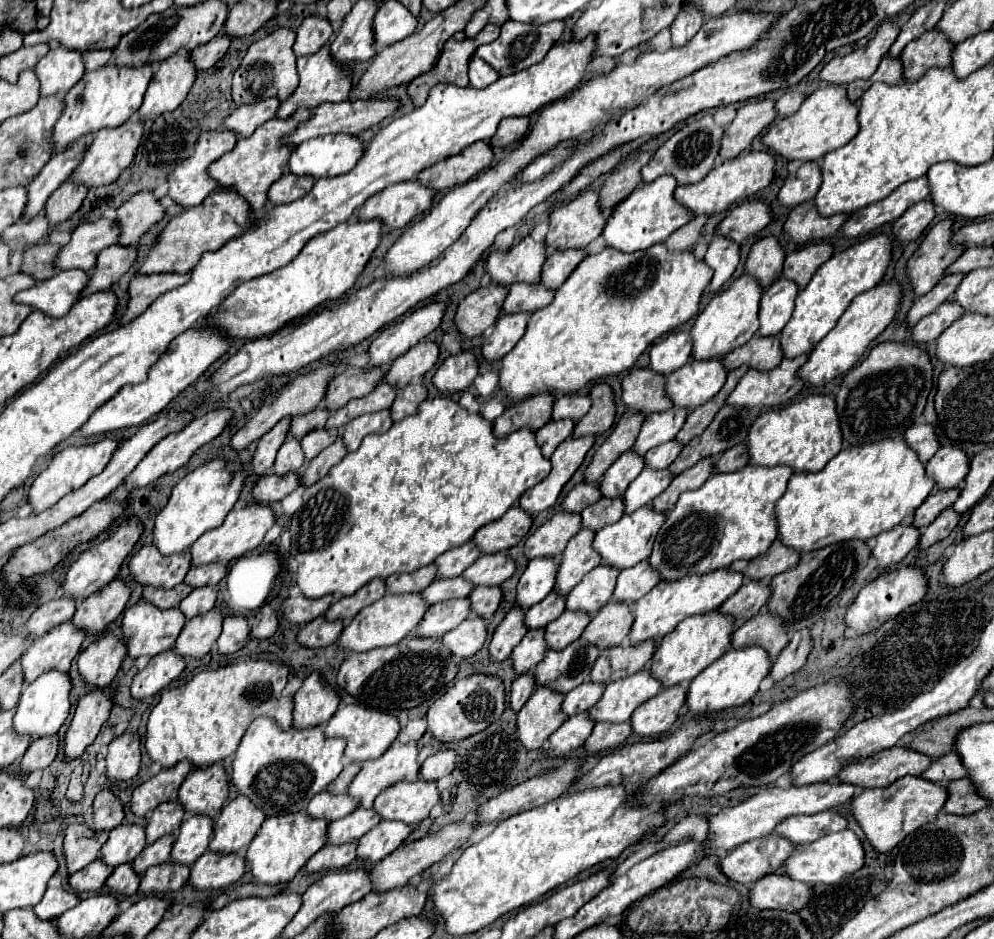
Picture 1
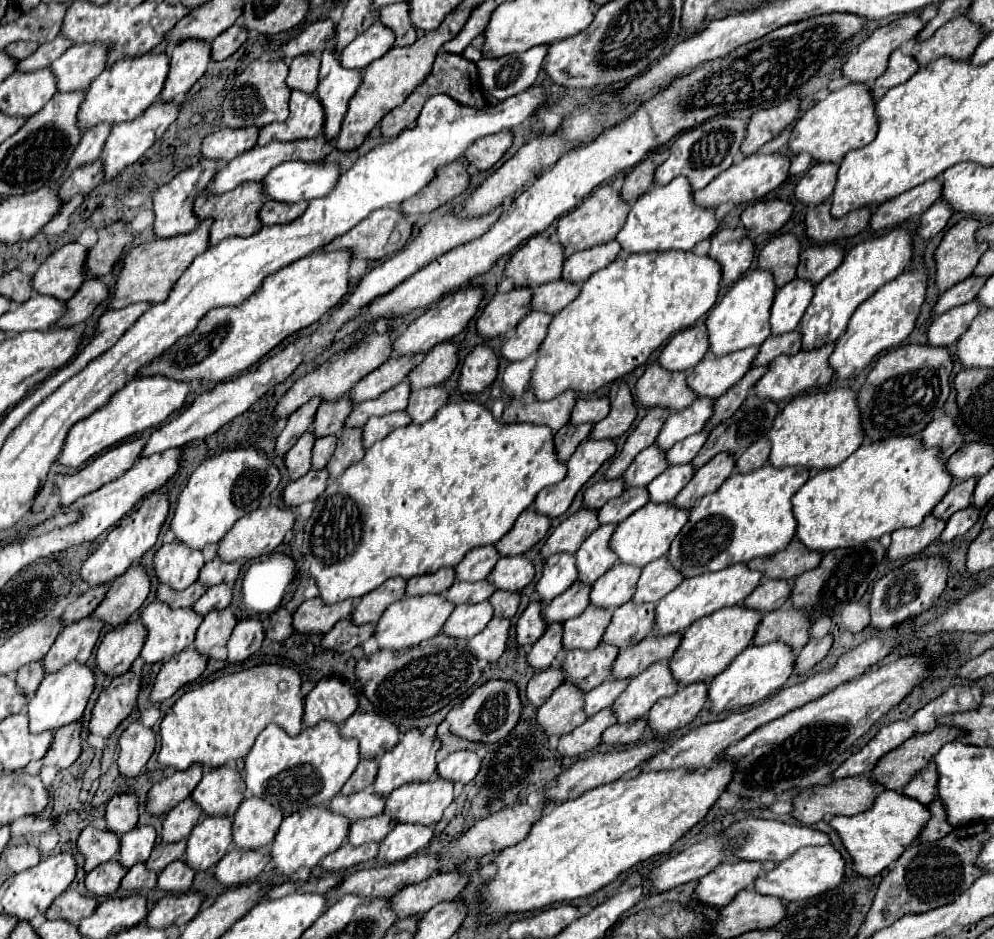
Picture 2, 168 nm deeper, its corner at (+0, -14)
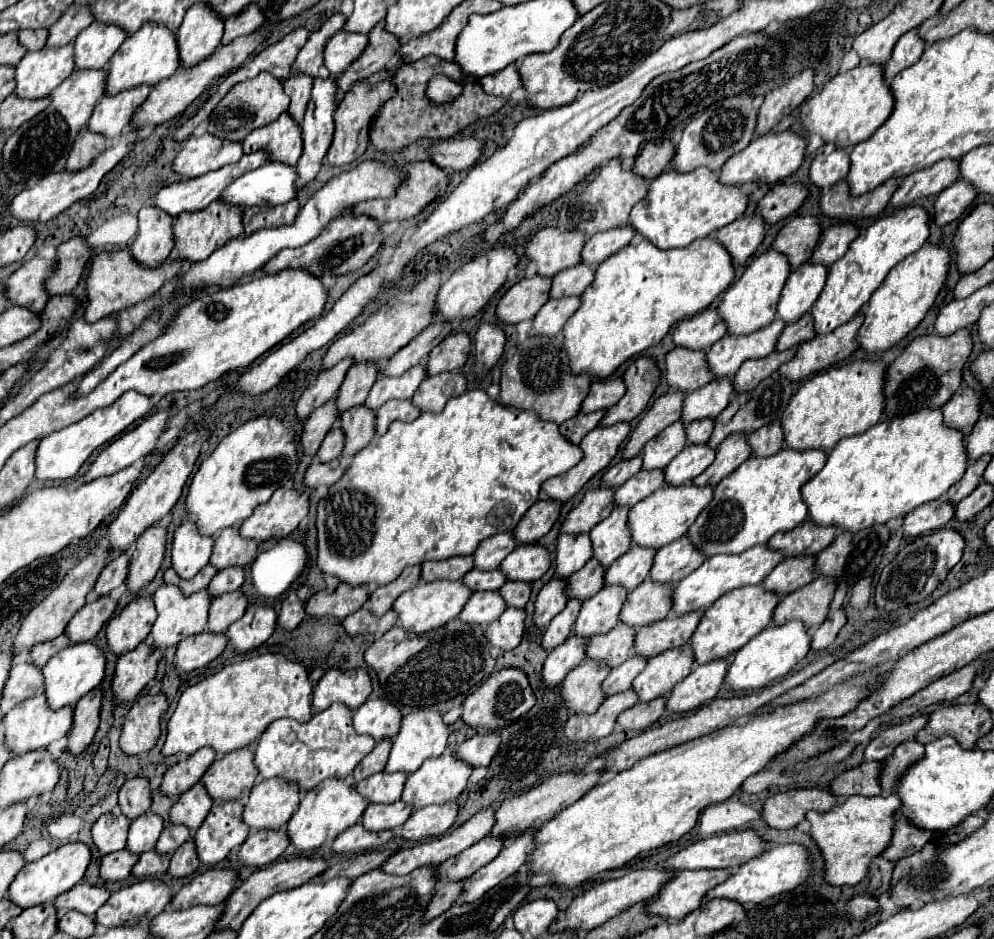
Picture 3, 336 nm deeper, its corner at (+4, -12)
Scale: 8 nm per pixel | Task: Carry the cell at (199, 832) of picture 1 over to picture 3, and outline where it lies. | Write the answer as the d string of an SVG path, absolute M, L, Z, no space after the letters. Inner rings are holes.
M240 801L216 803L200 829L194 833L196 855L204 865L220 863L234 847L242 845L250 827L242 821Z

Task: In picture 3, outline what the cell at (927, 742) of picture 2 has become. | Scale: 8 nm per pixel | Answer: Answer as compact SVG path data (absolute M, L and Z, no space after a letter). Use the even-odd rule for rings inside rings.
M870 761L870 763L862 763L850 771L844 771L842 775L838 775L830 789L834 795L838 797L850 797L850 795L878 795L882 793L880 787L880 773L882 773L884 761Z

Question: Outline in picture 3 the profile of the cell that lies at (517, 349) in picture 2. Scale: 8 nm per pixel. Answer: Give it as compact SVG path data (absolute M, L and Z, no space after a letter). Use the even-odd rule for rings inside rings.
M578 297L546 301L532 321L532 335L554 337L568 321L568 317L574 313L574 309L578 309Z

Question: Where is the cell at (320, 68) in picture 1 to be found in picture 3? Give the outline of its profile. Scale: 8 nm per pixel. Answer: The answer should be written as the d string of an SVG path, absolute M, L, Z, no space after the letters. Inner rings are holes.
M282 113L274 123L254 129L242 141L244 153L266 149L272 161L296 165L302 155L302 131L290 113Z

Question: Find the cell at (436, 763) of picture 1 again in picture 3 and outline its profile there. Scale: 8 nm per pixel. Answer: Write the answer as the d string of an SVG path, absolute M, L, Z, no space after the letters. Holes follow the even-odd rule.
M486 733L486 735L474 735L472 739L464 741L462 745L458 745L456 749L456 757L464 763L468 763L470 767L488 767L494 753L498 751L498 737L496 733Z

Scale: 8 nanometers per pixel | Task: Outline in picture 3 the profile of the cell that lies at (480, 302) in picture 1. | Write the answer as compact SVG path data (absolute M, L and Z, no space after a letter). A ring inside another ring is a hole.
M532 277L522 279L516 285L512 285L504 297L498 301L496 317L502 323L516 325L524 319L532 319L534 313L548 301L550 291L550 279L546 277Z

